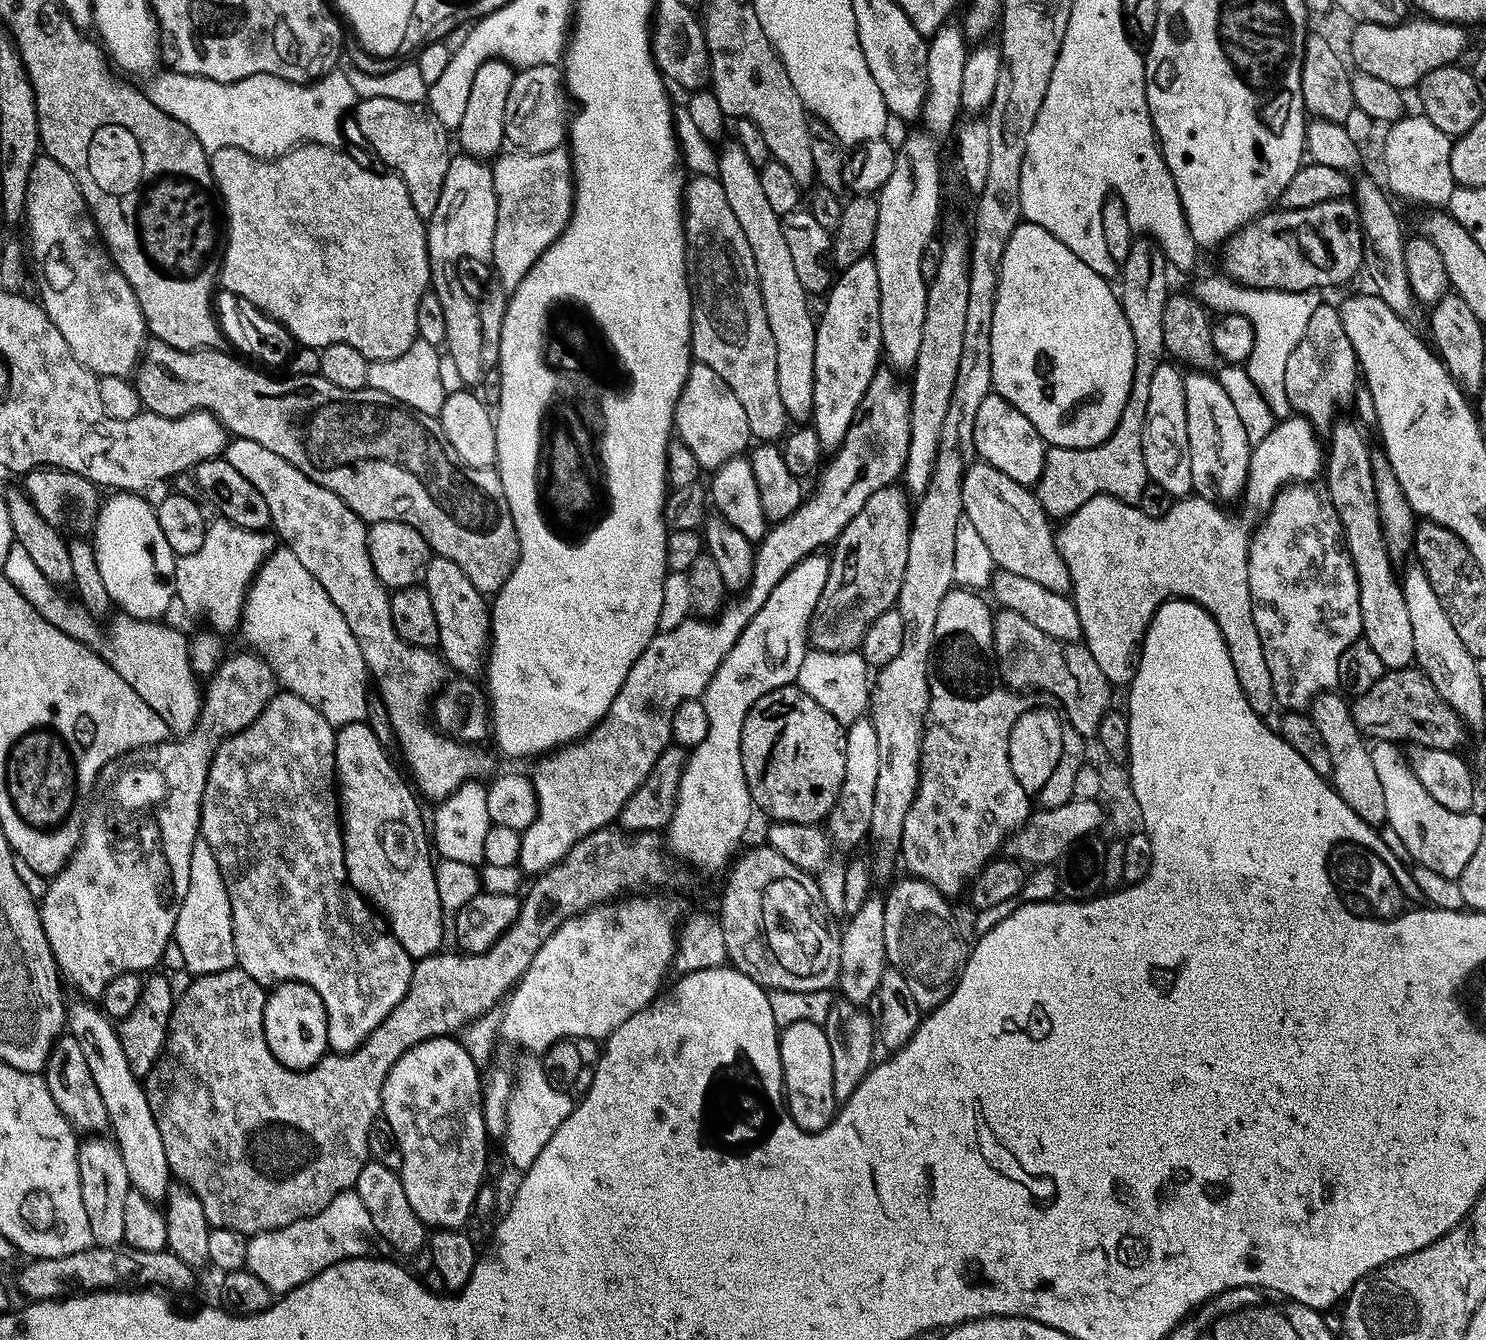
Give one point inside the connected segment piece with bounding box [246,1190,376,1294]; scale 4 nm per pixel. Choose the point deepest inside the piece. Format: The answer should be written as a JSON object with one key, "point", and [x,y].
{"point":[286,1258]}

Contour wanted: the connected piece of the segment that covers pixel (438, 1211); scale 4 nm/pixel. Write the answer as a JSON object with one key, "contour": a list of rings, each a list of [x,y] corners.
{"contour":[[[439,1036],[433,1040],[422,1042],[418,1046],[414,1046],[410,1050],[406,1050],[402,1054],[402,1058],[398,1058],[398,1062],[394,1062],[394,1066],[390,1070],[390,1074],[386,1074],[386,1082],[382,1086],[382,1120],[388,1123],[388,1128],[392,1131],[392,1136],[396,1139],[396,1144],[400,1147],[400,1164],[398,1163],[398,1171],[400,1181],[402,1182],[402,1190],[406,1190],[406,1199],[410,1201],[410,1207],[414,1209],[414,1214],[418,1214],[418,1218],[429,1229],[437,1228],[458,1228],[463,1229],[464,1223],[468,1219],[473,1219],[474,1209],[476,1207],[476,1199],[478,1198],[478,1190],[485,1187],[484,1171],[488,1168],[488,1143],[490,1137],[486,1130],[486,1122],[484,1121],[484,1089],[482,1087],[482,1075],[478,1069],[478,1061],[469,1054],[467,1048],[459,1039],[452,1036]]]}

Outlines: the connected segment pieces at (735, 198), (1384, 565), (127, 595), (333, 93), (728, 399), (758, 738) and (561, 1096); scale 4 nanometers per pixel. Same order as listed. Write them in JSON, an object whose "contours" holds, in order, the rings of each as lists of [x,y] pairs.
{"contours":[[[[730,142],[718,152],[718,179],[722,190],[726,190],[726,202],[730,202],[730,210],[734,210],[734,218],[738,218],[738,226],[742,226],[742,234],[746,234],[746,243],[750,246],[750,254],[754,254],[754,266],[760,279],[762,290],[762,306],[766,310],[766,322],[770,322],[770,334],[774,334],[774,350],[778,353],[778,394],[782,397],[782,406],[786,410],[789,421],[804,422],[812,415],[814,402],[814,342],[816,341],[816,320],[814,312],[808,309],[810,293],[804,289],[798,279],[790,249],[786,247],[786,237],[782,234],[781,216],[770,206],[766,193],[762,191],[762,182],[758,169],[750,162],[746,152],[737,142]]],[[[1337,419],[1328,437],[1330,446],[1324,468],[1324,484],[1343,527],[1345,547],[1359,582],[1362,638],[1373,647],[1385,669],[1407,668],[1415,661],[1414,630],[1411,629],[1403,587],[1397,575],[1396,578],[1394,576],[1394,562],[1383,540],[1371,470],[1371,447],[1368,448],[1361,430],[1350,420]]],[[[113,491],[112,497],[101,503],[96,513],[96,525],[90,533],[90,543],[94,550],[94,558],[98,558],[98,570],[102,573],[102,583],[106,585],[106,594],[110,594],[113,605],[123,615],[132,616],[136,620],[159,621],[160,616],[174,604],[172,575],[175,570],[177,555],[170,550],[170,542],[166,542],[166,534],[162,534],[162,526],[158,526],[155,507],[143,500],[144,496],[135,491]]],[[[165,70],[161,76],[151,77],[153,80],[146,85],[146,91],[154,106],[166,110],[170,118],[178,118],[209,154],[223,148],[237,148],[251,156],[274,160],[302,144],[325,144],[335,148],[341,143],[340,119],[355,109],[358,97],[348,81],[348,72],[340,71],[328,72],[321,80],[310,84],[295,84],[266,74],[223,84],[210,78]]],[[[693,363],[689,368],[685,378],[684,389],[680,392],[680,397],[676,403],[676,414],[674,417],[674,432],[679,443],[685,444],[694,453],[694,458],[698,458],[698,466],[702,470],[715,470],[721,468],[730,458],[741,455],[749,447],[748,440],[753,439],[750,430],[750,422],[746,422],[746,413],[742,410],[742,402],[734,398],[730,386],[710,370],[710,366]]],[[[787,684],[781,688],[770,690],[766,694],[762,694],[762,698],[758,698],[758,702],[754,702],[754,706],[750,706],[750,710],[746,714],[746,722],[742,726],[742,770],[746,774],[746,786],[748,793],[752,799],[753,805],[757,809],[760,808],[766,815],[772,816],[773,821],[783,822],[785,824],[815,824],[827,821],[830,810],[834,806],[834,802],[840,793],[842,786],[842,778],[846,778],[846,738],[844,733],[845,725],[838,722],[838,718],[834,718],[834,714],[830,714],[823,706],[818,706],[818,702],[814,702],[814,698],[810,698],[810,694],[806,694],[801,688],[795,684]]],[[[525,1055],[525,1060],[514,1071],[510,1102],[506,1106],[506,1126],[508,1131],[503,1141],[504,1152],[508,1160],[519,1170],[526,1170],[542,1154],[542,1146],[554,1138],[554,1130],[566,1122],[572,1113],[574,1100],[568,1097],[567,1091],[551,1084],[544,1073],[543,1063],[535,1055]]]]}

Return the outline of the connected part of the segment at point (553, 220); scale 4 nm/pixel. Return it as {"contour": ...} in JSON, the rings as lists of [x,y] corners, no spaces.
{"contour":[[[563,147],[546,154],[504,150],[491,165],[498,202],[498,222],[494,226],[491,267],[496,267],[499,287],[509,294],[526,278],[530,266],[564,233],[572,216],[574,177],[572,161]]]}

